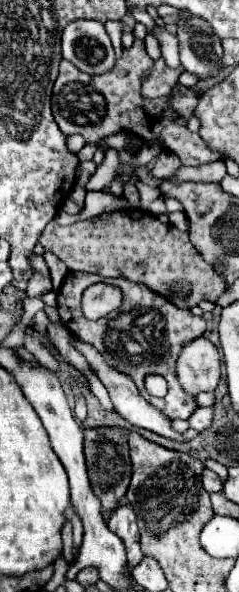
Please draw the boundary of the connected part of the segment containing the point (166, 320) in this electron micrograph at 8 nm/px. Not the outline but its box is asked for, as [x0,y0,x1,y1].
[57,272,205,420]

